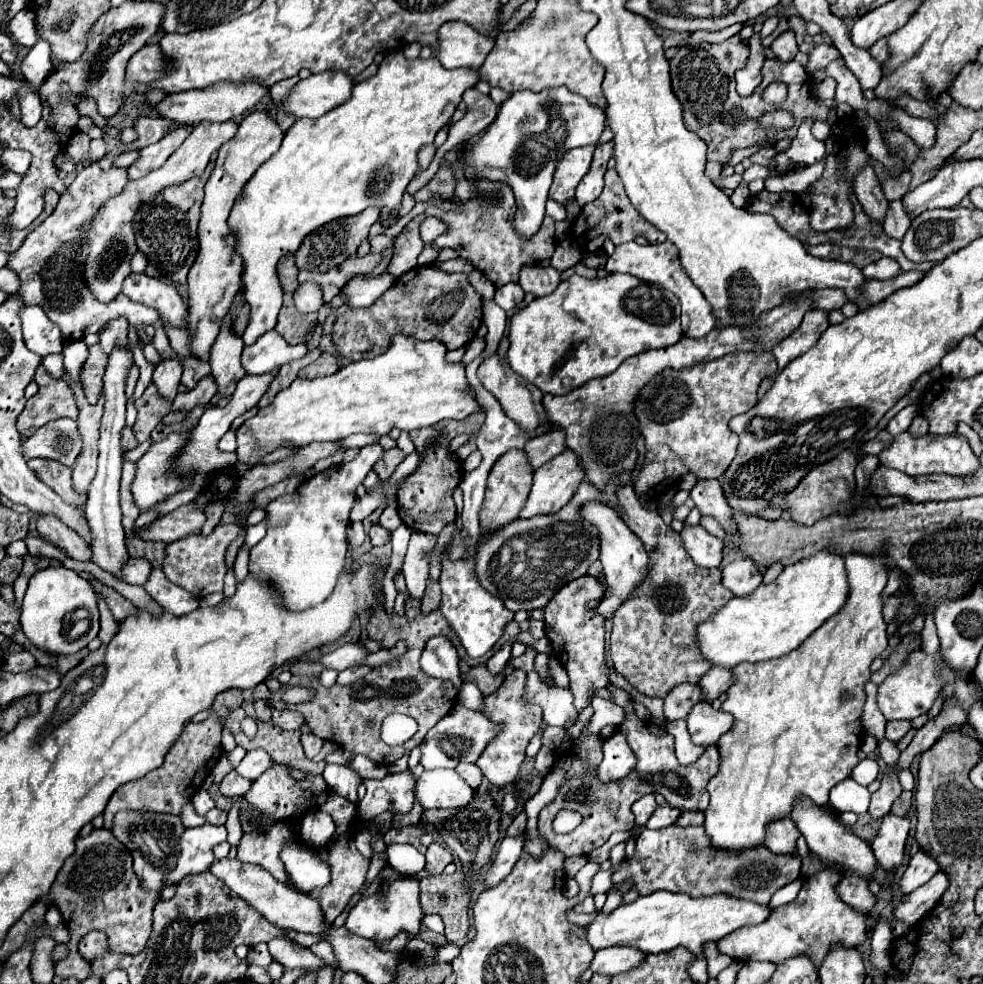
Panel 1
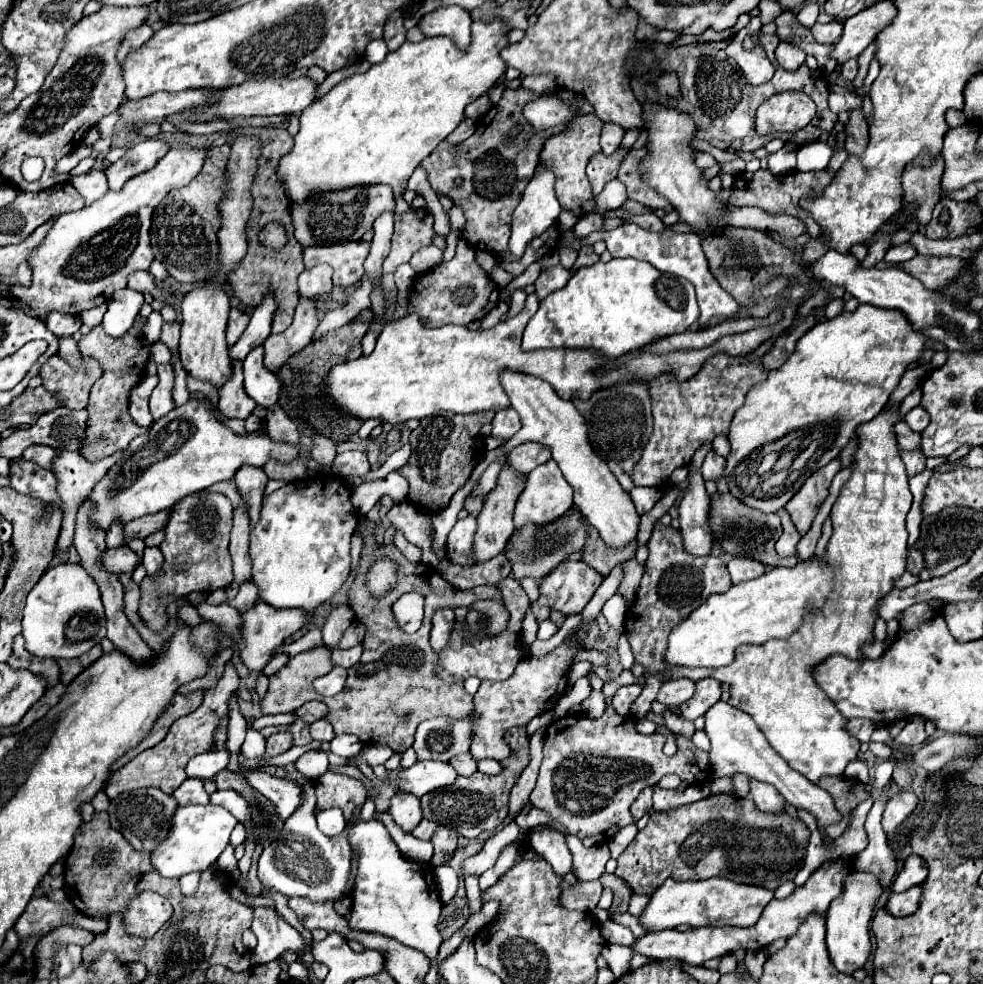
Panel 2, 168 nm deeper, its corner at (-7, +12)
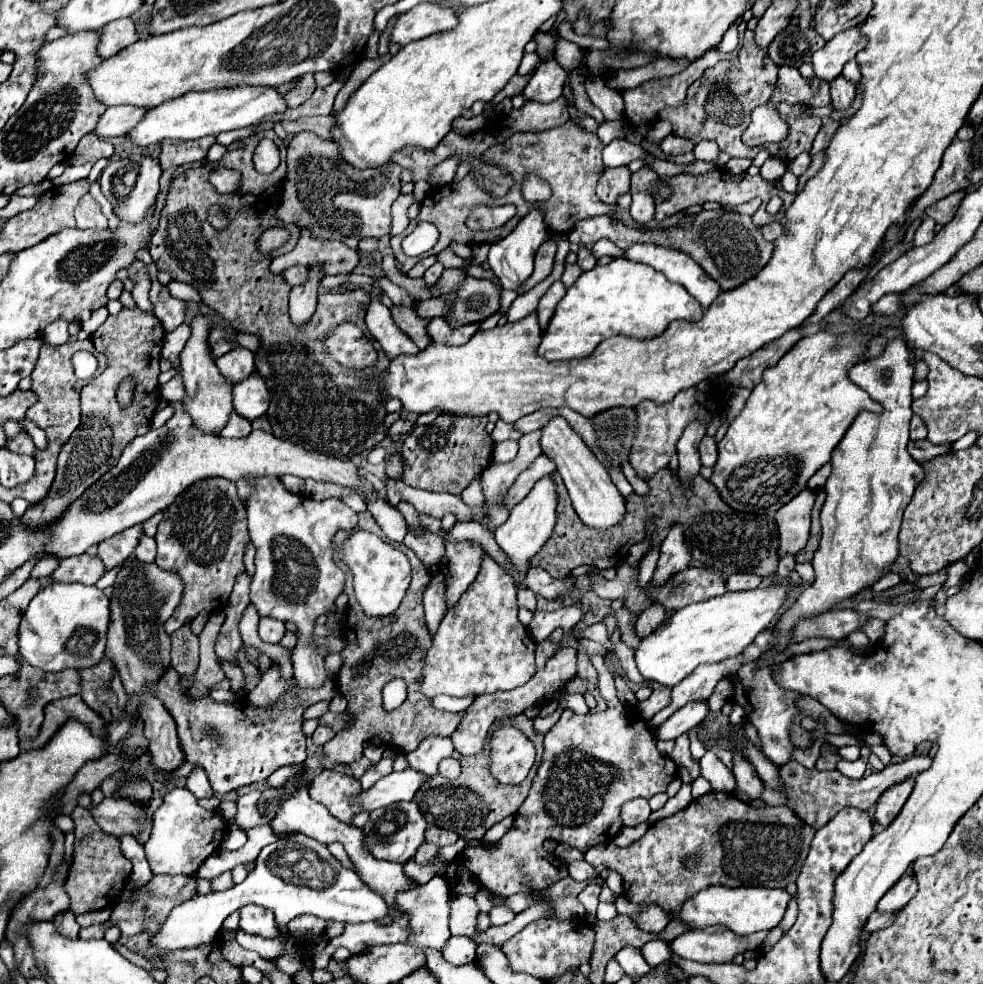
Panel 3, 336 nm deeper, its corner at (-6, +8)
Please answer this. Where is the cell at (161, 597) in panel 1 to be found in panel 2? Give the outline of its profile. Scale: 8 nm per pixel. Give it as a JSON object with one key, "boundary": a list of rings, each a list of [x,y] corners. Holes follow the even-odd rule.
{"boundary":[[[146,547],[146,549],[144,549],[144,557],[142,557],[142,565],[146,567],[148,575],[154,577],[154,575],[160,571],[160,567],[164,565],[162,551],[160,551],[158,547]]]}

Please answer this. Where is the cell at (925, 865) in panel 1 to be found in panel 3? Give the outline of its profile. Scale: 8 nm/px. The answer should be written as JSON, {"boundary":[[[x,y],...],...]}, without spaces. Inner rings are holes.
{"boundary":[[[905,873],[899,883],[895,887],[891,887],[883,897],[881,901],[877,903],[877,911],[899,911],[903,909],[903,905],[907,905],[907,901],[915,895],[917,891],[917,883],[915,883],[915,877]]]}

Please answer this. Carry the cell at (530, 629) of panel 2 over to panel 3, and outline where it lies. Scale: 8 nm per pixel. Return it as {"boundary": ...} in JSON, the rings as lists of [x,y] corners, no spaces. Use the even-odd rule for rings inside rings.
{"boundary":[[[521,587],[521,589],[519,589],[519,605],[521,605],[521,607],[527,607],[527,609],[531,609],[531,611],[535,611],[537,608],[537,596],[531,589]]]}

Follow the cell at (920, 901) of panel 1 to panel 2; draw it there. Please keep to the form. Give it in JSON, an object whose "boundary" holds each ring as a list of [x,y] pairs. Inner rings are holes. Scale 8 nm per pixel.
{"boundary":[[[920,883],[920,885],[910,887],[910,889],[904,891],[904,893],[892,893],[890,899],[886,901],[886,909],[888,909],[894,917],[908,917],[908,915],[912,915],[912,913],[918,911],[922,891],[924,891],[924,887],[922,887],[922,883]]]}

